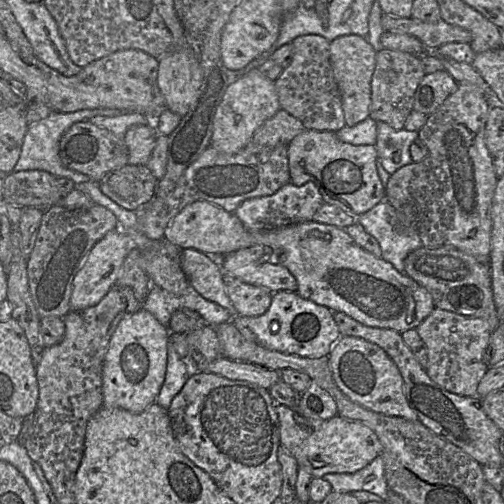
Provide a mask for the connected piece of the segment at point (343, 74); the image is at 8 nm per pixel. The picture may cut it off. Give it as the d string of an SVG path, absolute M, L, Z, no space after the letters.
M342 35L330 42L330 61L340 92L346 126L354 126L369 117L371 78L375 68L376 51L366 37Z

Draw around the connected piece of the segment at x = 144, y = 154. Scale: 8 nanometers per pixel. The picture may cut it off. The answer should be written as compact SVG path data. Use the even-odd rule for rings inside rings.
M153 123L130 127L123 139L128 149L128 164L146 165L154 150L157 136Z

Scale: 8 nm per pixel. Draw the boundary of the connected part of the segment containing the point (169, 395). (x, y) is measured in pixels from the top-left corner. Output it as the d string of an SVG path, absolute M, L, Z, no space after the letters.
M168 341L167 369L156 402L161 407L169 409L172 400L181 391L189 377L189 369L185 359L182 359L177 354L172 344Z

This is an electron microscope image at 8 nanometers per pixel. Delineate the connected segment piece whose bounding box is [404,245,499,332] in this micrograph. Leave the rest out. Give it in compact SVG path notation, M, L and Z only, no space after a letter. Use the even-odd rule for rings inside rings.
M452 245L437 248L420 247L405 258L404 273L427 289L435 308L470 318L485 320L493 332L499 325L499 317L493 298L490 262L480 261Z

